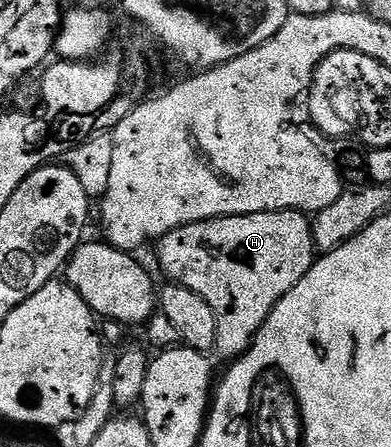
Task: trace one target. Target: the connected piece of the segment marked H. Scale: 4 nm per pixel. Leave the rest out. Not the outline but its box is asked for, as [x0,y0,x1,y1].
[158,209,317,363]

